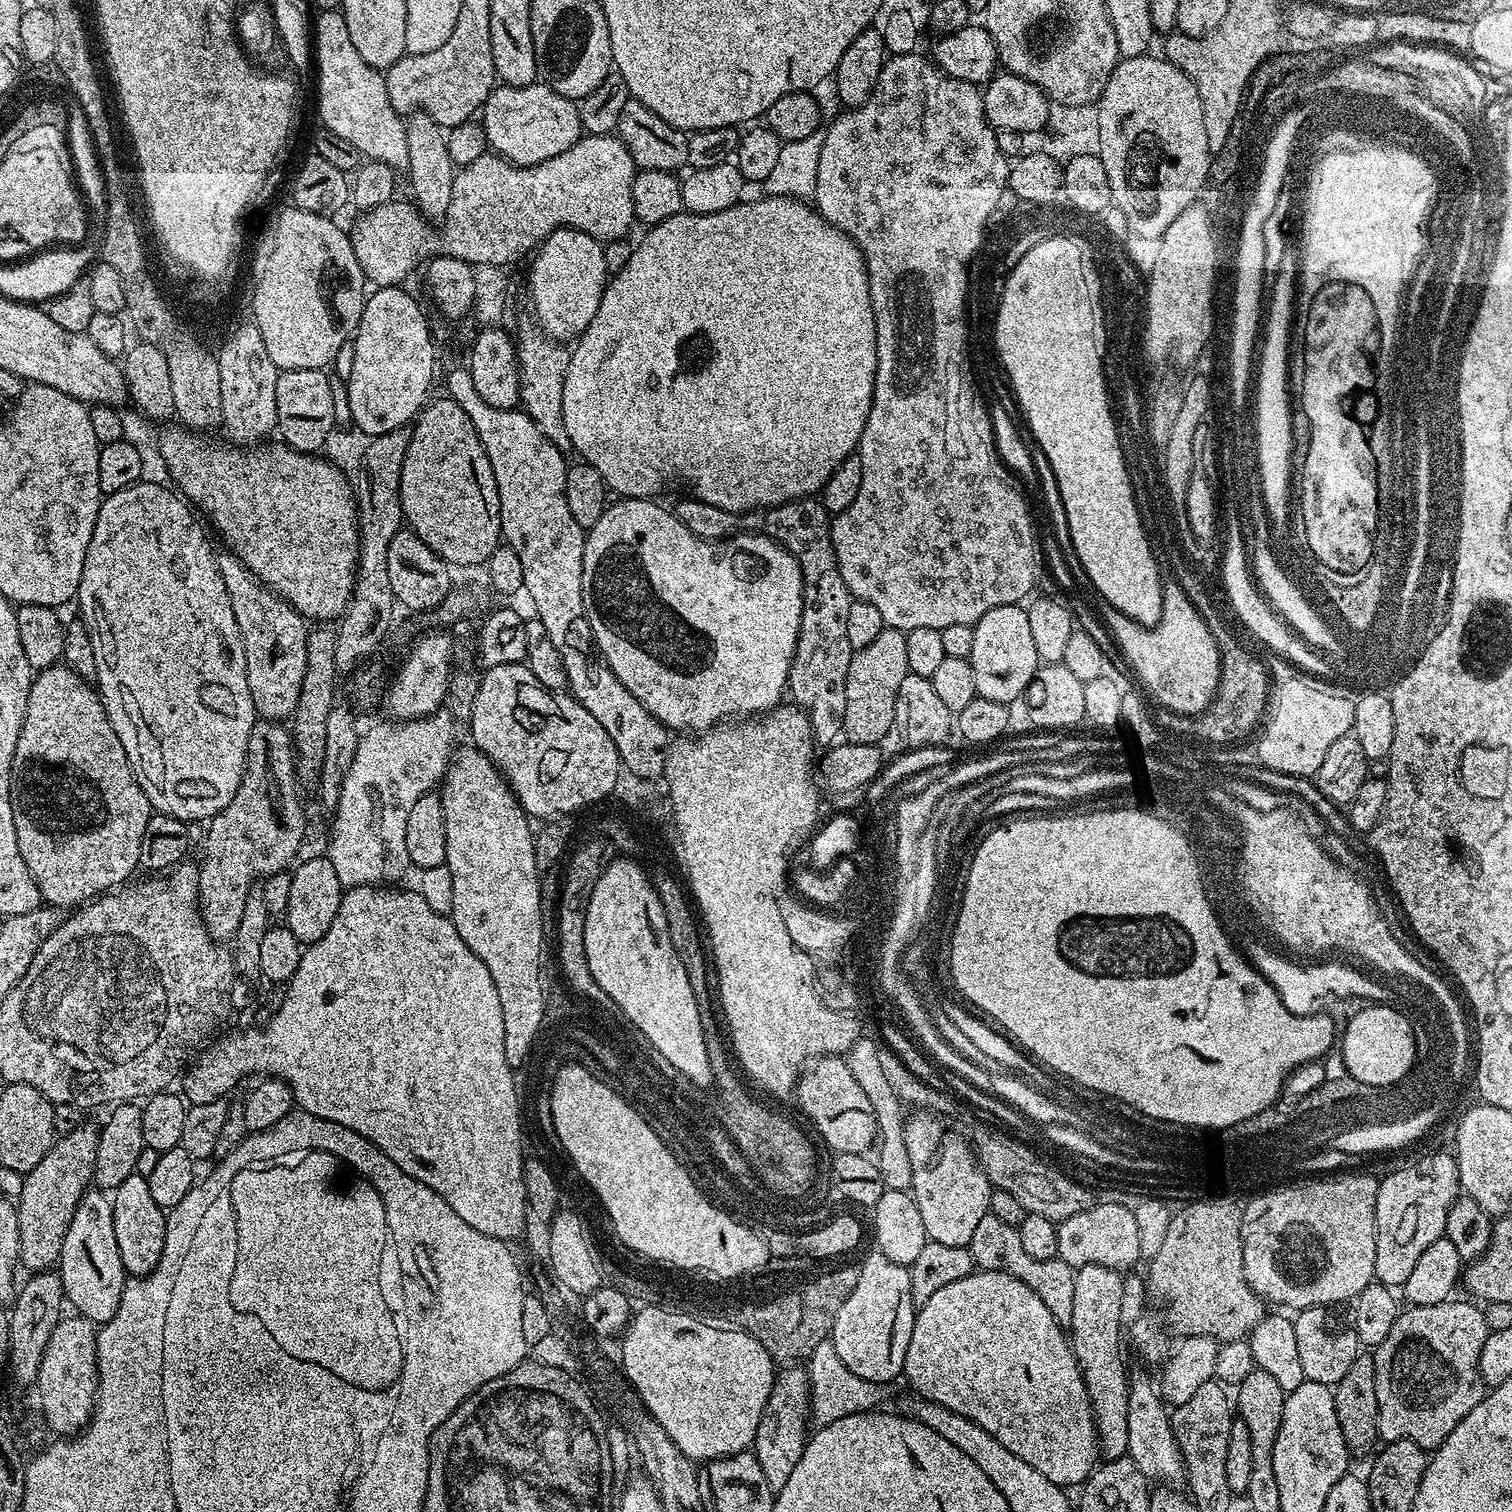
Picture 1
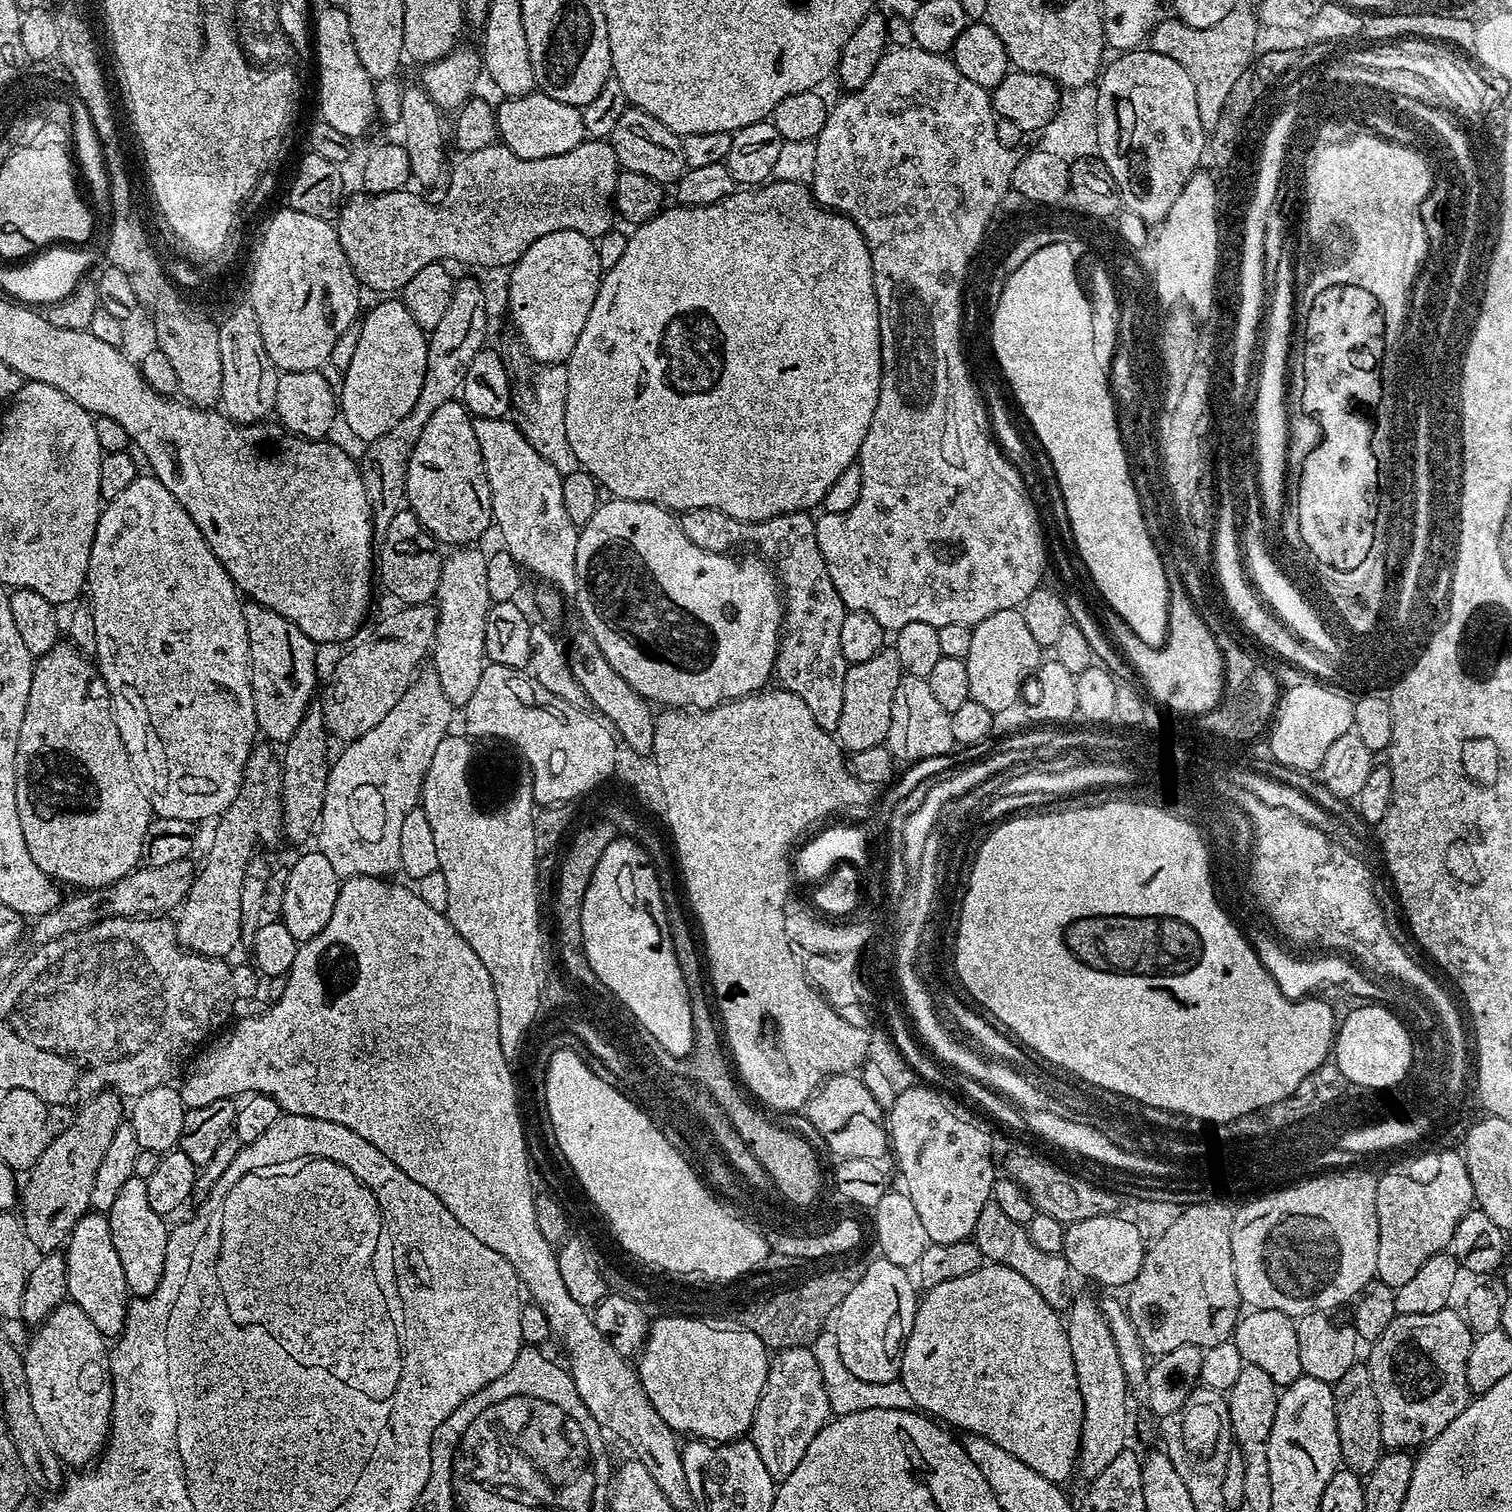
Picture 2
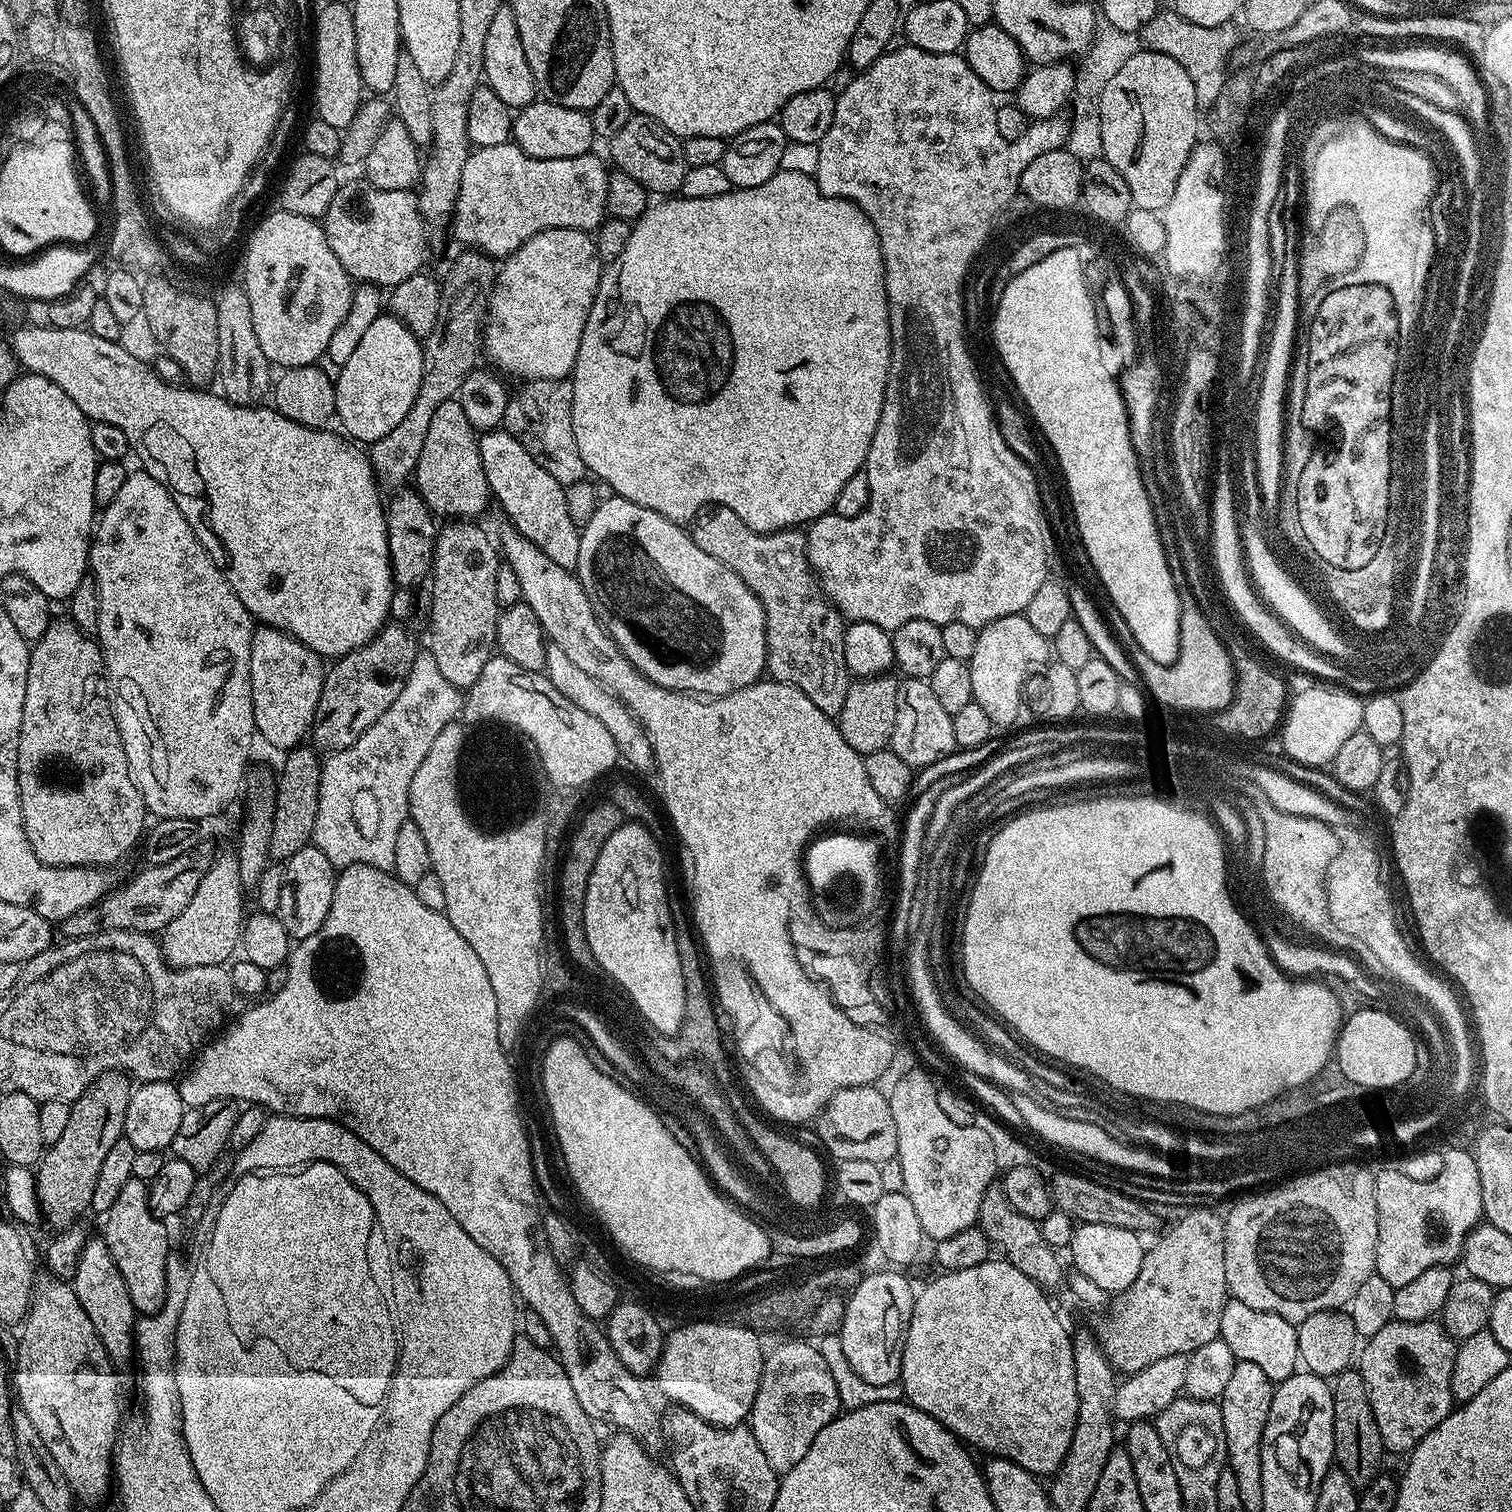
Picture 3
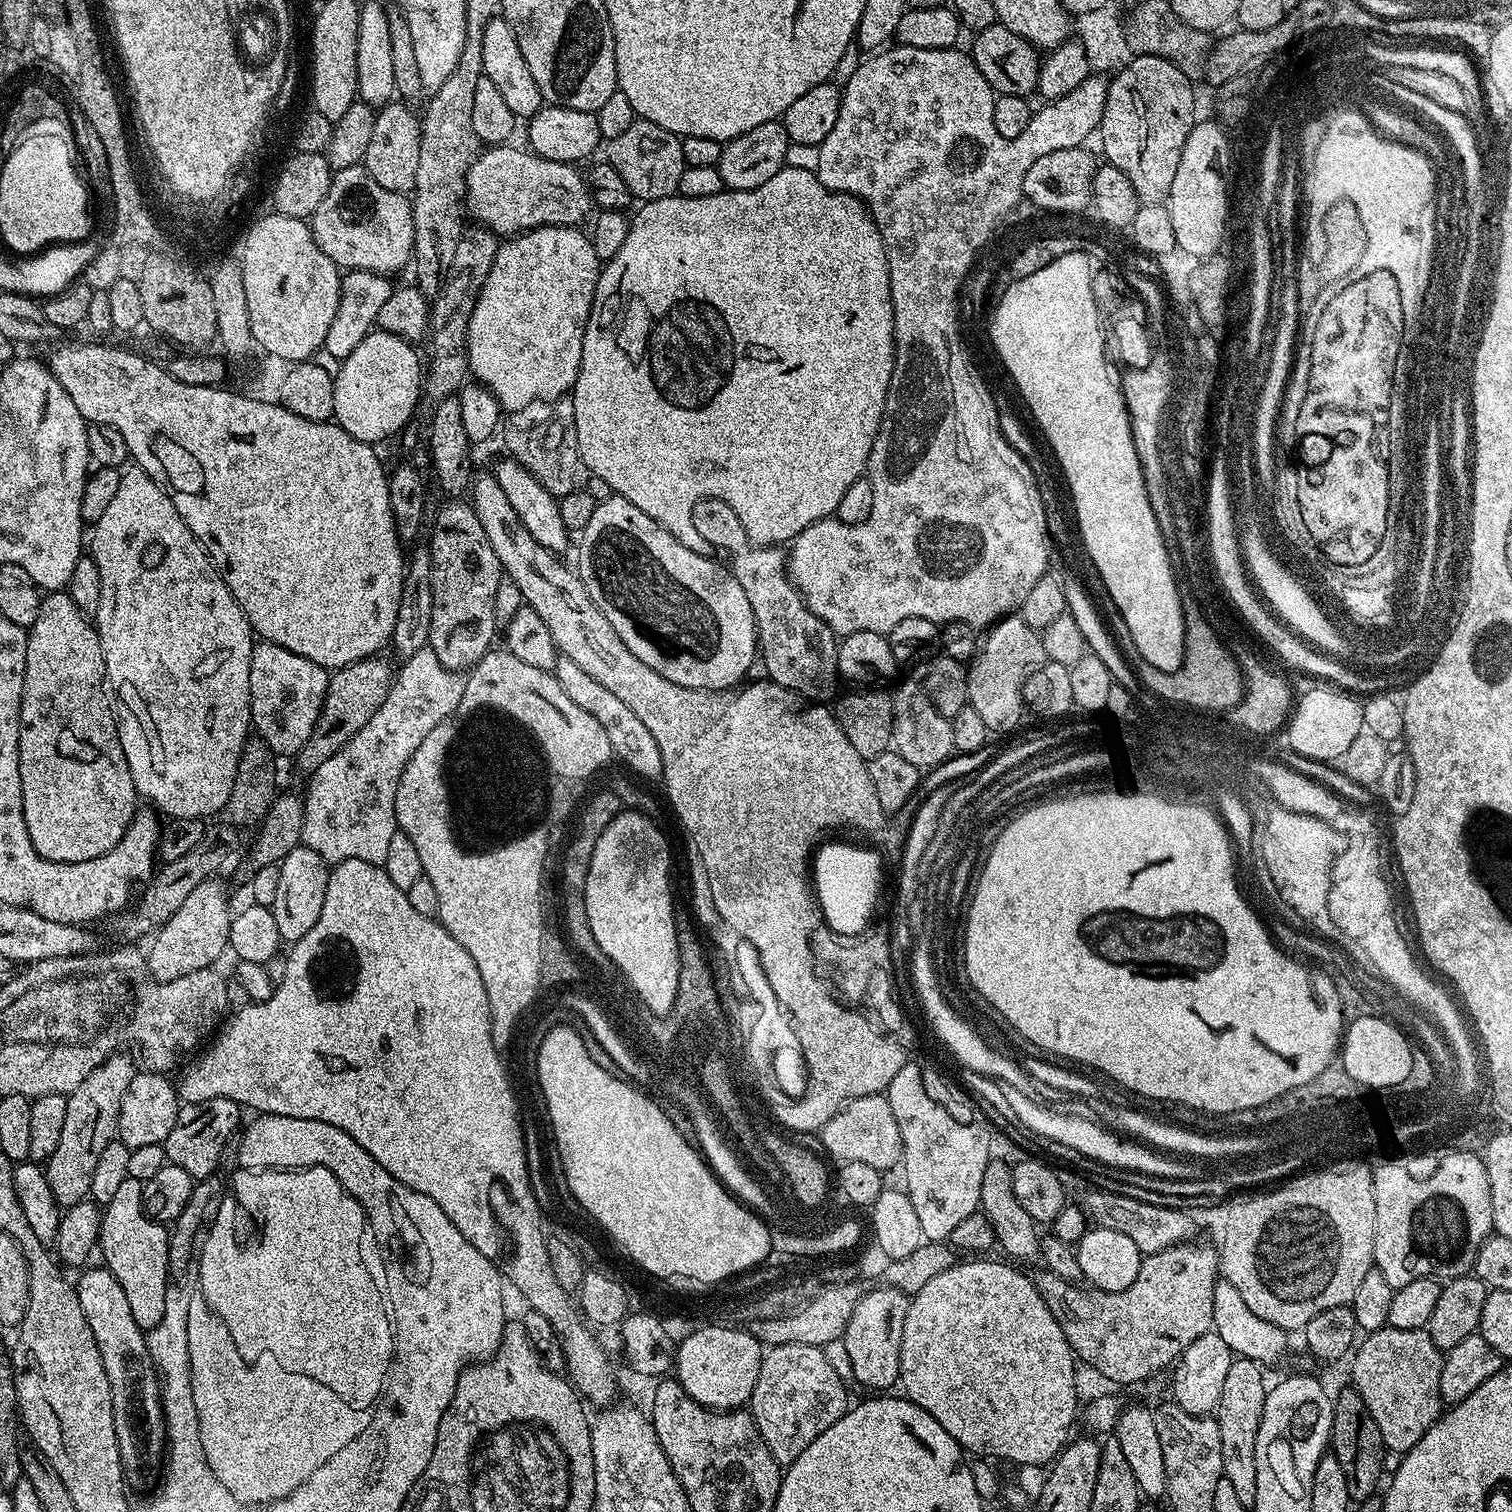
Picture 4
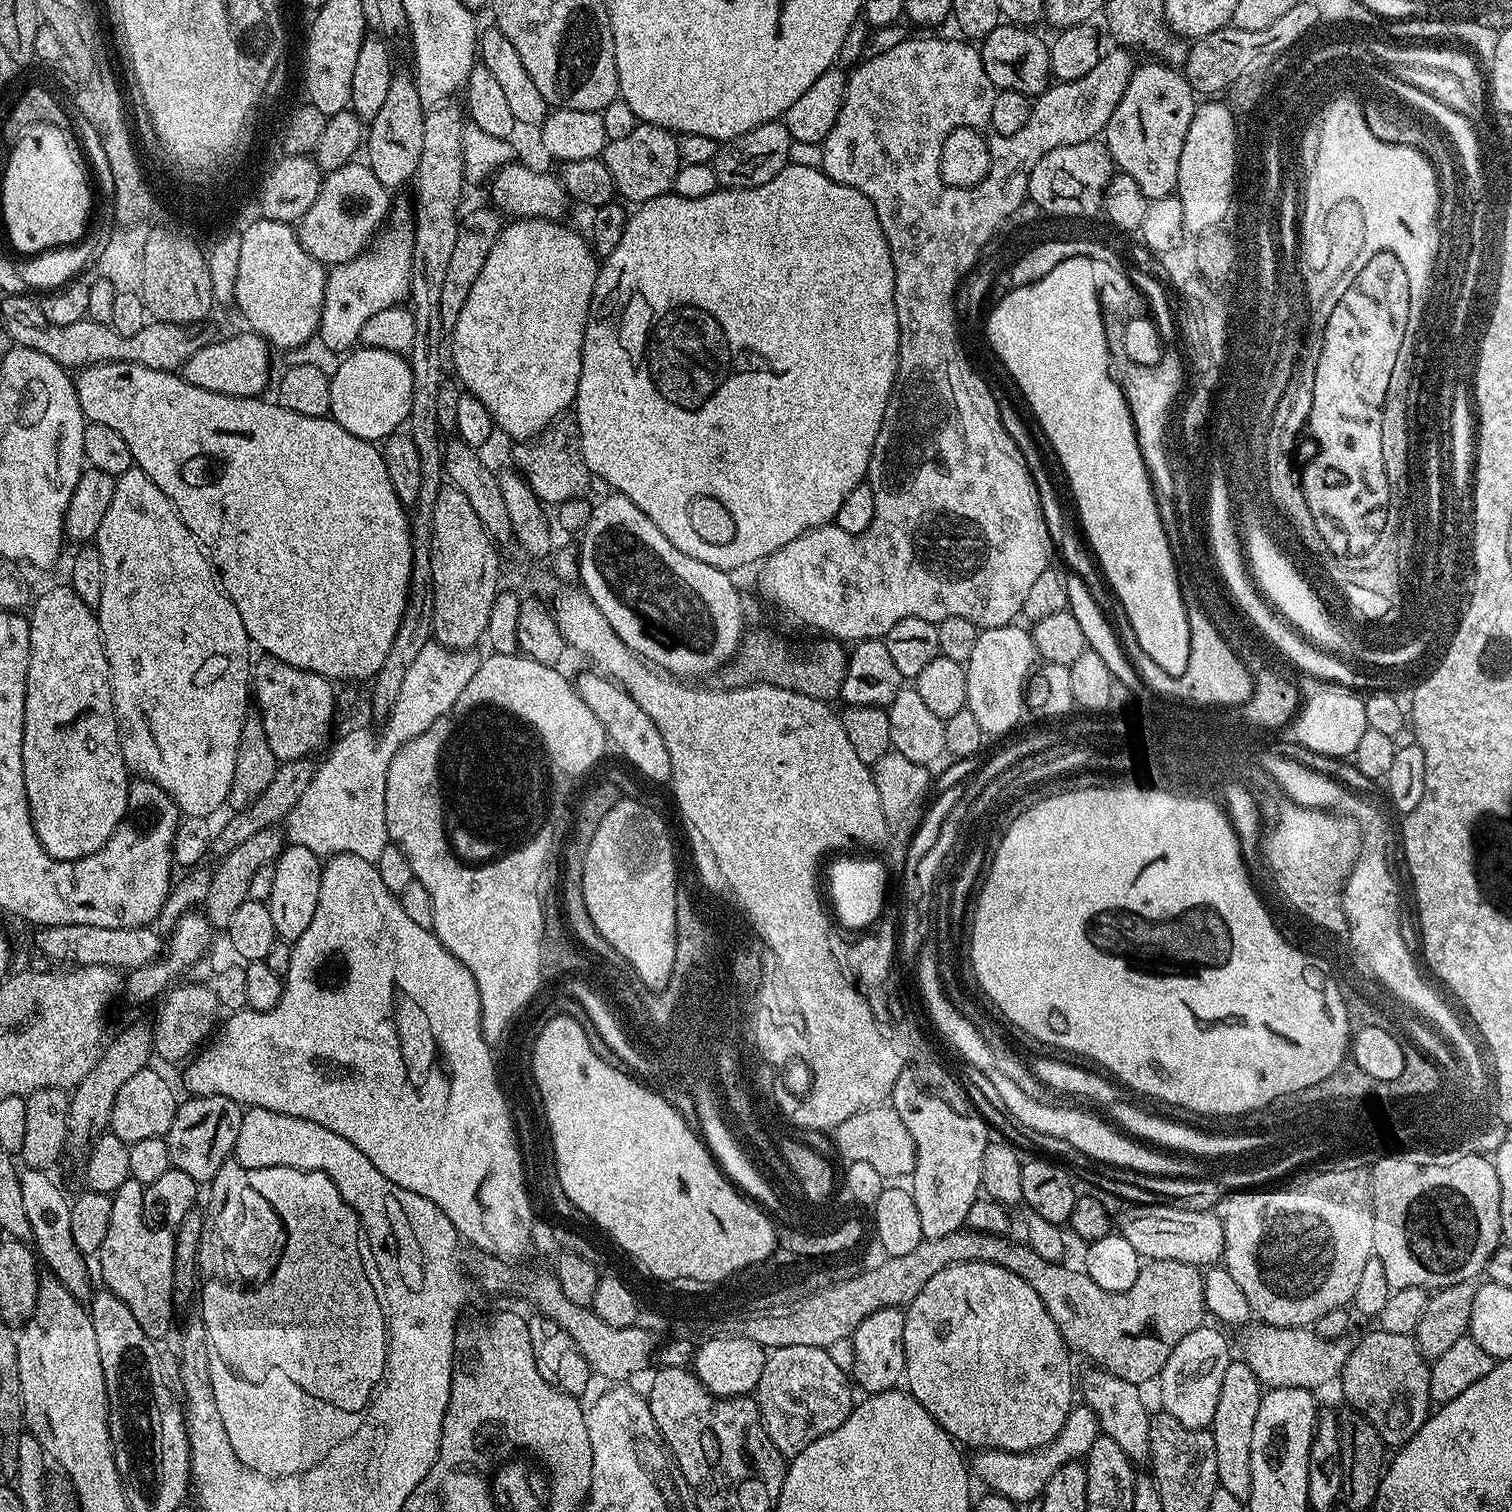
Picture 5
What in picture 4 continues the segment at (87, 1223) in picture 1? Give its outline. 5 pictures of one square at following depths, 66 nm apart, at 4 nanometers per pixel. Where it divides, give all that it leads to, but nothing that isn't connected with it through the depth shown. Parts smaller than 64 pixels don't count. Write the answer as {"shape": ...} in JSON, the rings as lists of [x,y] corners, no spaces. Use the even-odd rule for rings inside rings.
{"shape":[[[85,1267],[81,1271],[85,1272],[81,1274],[80,1280],[75,1281],[76,1293],[78,1302],[82,1302],[82,1314],[86,1314],[86,1322],[90,1322],[94,1342],[98,1342],[98,1354],[102,1358],[102,1366],[106,1366],[106,1378],[110,1378],[114,1434],[118,1438],[124,1479],[133,1489],[151,1489],[157,1483],[166,1456],[166,1421],[158,1373],[148,1353],[145,1329],[134,1322],[130,1301],[122,1291],[122,1286],[118,1286],[118,1278],[114,1278],[108,1268],[92,1267]]]}

